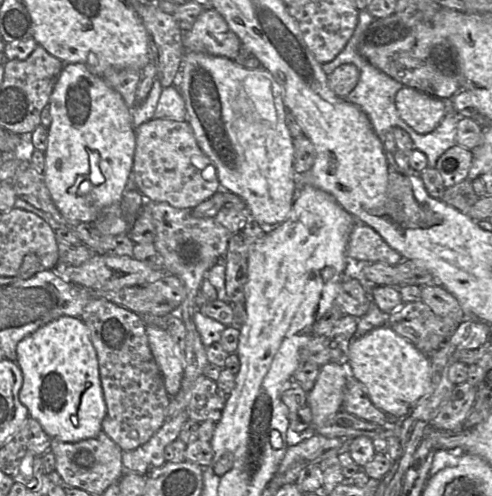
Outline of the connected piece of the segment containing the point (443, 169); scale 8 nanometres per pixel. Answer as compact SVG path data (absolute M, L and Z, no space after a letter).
M460 145L446 150L437 160L435 169L446 188L467 180L473 161L473 152Z

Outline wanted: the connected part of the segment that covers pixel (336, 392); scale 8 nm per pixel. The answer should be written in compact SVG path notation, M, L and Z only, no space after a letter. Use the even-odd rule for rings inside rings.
M330 361L321 366L307 396L307 405L312 412L312 429L324 426L341 409L348 378L349 363L341 365Z

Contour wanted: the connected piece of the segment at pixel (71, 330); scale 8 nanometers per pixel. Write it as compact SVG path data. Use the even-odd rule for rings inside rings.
M62 316L47 323L23 338L17 344L16 352L16 363L23 375L19 400L28 409L29 416L36 419L51 438L78 442L93 438L102 431L107 408L100 382L98 358L89 330L81 318Z

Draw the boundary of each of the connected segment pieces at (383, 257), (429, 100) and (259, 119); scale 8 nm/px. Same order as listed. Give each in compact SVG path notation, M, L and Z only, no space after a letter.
M357 222L347 245L347 257L352 262L383 262L398 265L403 257L369 225Z
M406 86L397 92L395 105L401 119L420 134L435 130L448 112L445 100Z
M184 51L176 87L187 110L187 121L202 151L217 169L221 190L240 196L246 203L249 217L266 228L282 224L295 201L297 174L294 170L294 145L287 124L287 108L282 88L264 68L249 69L232 59L203 52Z

